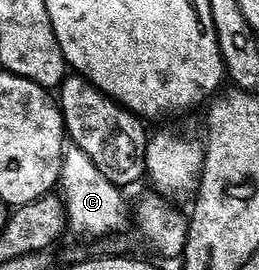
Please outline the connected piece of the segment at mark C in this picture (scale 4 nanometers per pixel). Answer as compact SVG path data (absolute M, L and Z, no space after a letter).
M72 143L66 144L65 153L61 156L61 176L59 178L59 196L61 204L65 206L65 219L68 232L82 233L85 237L101 237L104 233L111 233L115 229L124 227L124 221L127 221L127 205L121 198L122 190L116 185L112 185L79 151L79 147Z

